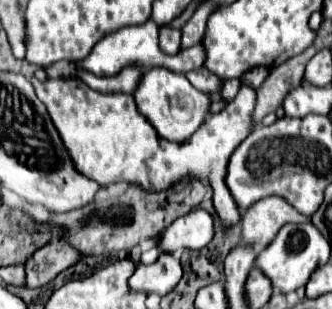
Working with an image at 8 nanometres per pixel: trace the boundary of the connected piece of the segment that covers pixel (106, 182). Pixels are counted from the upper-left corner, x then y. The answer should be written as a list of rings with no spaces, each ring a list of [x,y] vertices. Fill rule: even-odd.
[[[31,77],[31,83],[35,87],[37,97],[45,103],[47,113],[49,113],[55,129],[59,131],[63,145],[67,147],[69,155],[73,157],[71,161],[73,161],[75,169],[81,175],[97,181],[101,187],[109,187],[111,183],[125,181],[125,183],[139,185],[145,191],[155,191],[155,193],[171,189],[179,181],[197,179],[197,181],[201,181],[201,183],[205,183],[205,185],[209,185],[213,189],[213,207],[217,211],[217,217],[221,219],[223,229],[229,229],[229,227],[239,223],[239,209],[237,209],[237,203],[235,203],[227,183],[225,183],[225,173],[227,173],[229,157],[233,155],[233,151],[239,147],[239,143],[253,129],[253,121],[249,121],[249,119],[253,119],[253,111],[255,111],[255,107],[253,107],[255,101],[257,101],[255,89],[251,89],[249,85],[241,85],[239,95],[235,97],[235,101],[227,103],[217,115],[211,115],[209,119],[205,119],[201,123],[201,129],[197,129],[187,141],[169,143],[167,139],[161,139],[151,129],[151,125],[137,113],[133,95],[123,95],[123,93],[103,95],[103,93],[97,93],[97,91],[89,89],[77,77],[71,77],[71,79],[45,79],[45,81],[39,81],[37,77]]]

